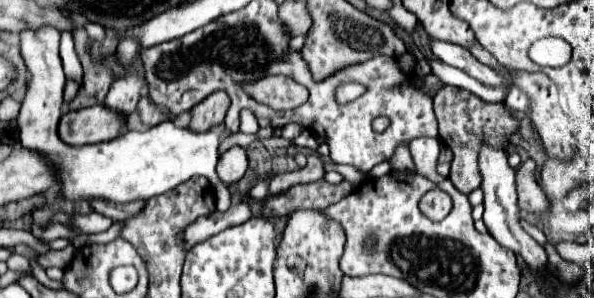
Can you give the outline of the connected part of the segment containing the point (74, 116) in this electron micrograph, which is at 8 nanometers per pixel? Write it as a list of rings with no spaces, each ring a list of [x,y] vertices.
[[[94,105],[94,107],[64,113],[60,117],[60,123],[58,123],[58,137],[66,145],[72,145],[72,147],[92,145],[92,143],[102,143],[102,141],[110,141],[110,139],[118,137],[122,127],[126,127],[126,121],[120,115],[116,115],[114,111],[108,111],[104,105]]]

